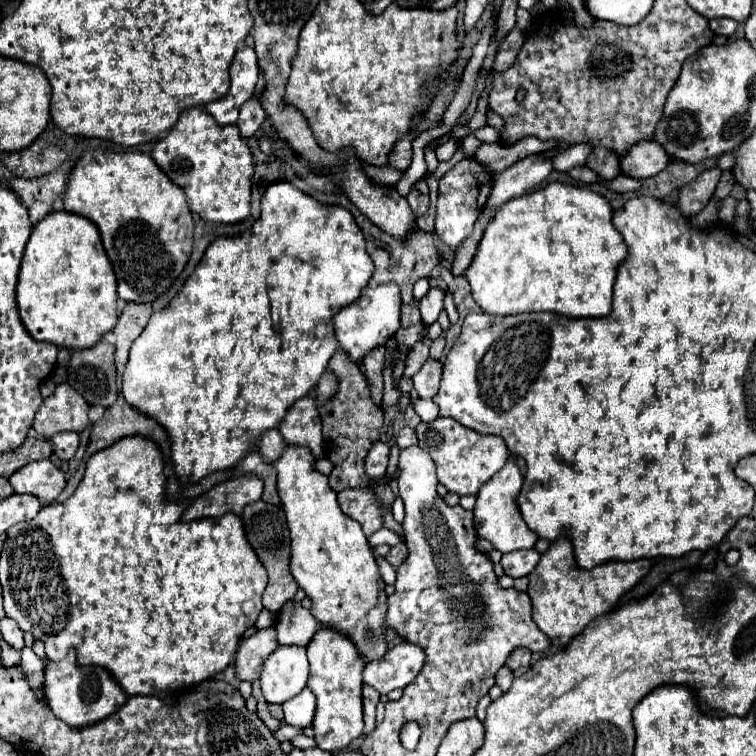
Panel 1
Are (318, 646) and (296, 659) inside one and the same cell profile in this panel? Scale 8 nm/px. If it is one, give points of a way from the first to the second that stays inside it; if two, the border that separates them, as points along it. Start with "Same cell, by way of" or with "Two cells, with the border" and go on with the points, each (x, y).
Two cells, with the border (305, 647), (308, 662), (310, 665), (310, 671), (306, 686)

